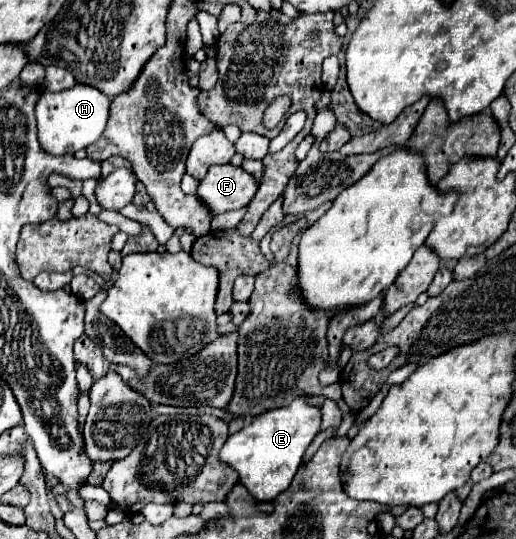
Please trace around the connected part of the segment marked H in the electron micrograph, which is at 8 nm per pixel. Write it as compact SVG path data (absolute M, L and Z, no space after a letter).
M79 82L61 92L43 92L35 106L39 142L43 150L47 150L49 154L61 156L67 152L77 152L97 142L97 138L105 132L105 126L109 120L109 106L111 106L111 100L101 90Z

